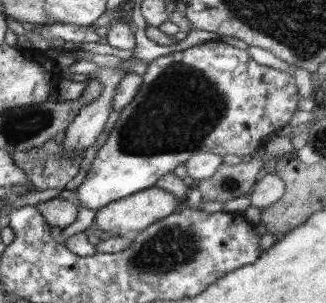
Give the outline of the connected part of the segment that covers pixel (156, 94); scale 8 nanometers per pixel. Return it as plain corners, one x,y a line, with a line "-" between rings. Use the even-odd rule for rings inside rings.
221,40
202,43
186,50
157,58
149,62
148,70
146,70
146,74
144,74
142,78
142,86
140,86
132,101
126,104
120,111
120,115
112,131
109,132
105,144
96,153
92,167
90,171
88,171
88,175
86,175
86,179
76,188
76,196
81,202
81,205
86,206
86,208
91,208
92,210
98,210
102,209
103,206
110,205
111,202
119,201
122,198
130,197
132,194
140,193
144,189
151,189
157,186
162,177
172,173
176,166
180,166
181,163
190,160
191,157
194,157
195,154
199,152
213,152
222,157
226,156
226,154
236,154
240,159
244,158
244,156
248,156
248,154
252,155
256,152
256,148
266,146
268,140
275,135
279,129
290,122
290,118
292,118
292,115
296,112
296,106
298,106
298,99
300,97
293,74
275,70
266,65
260,65
248,55
247,49
240,49
228,45

